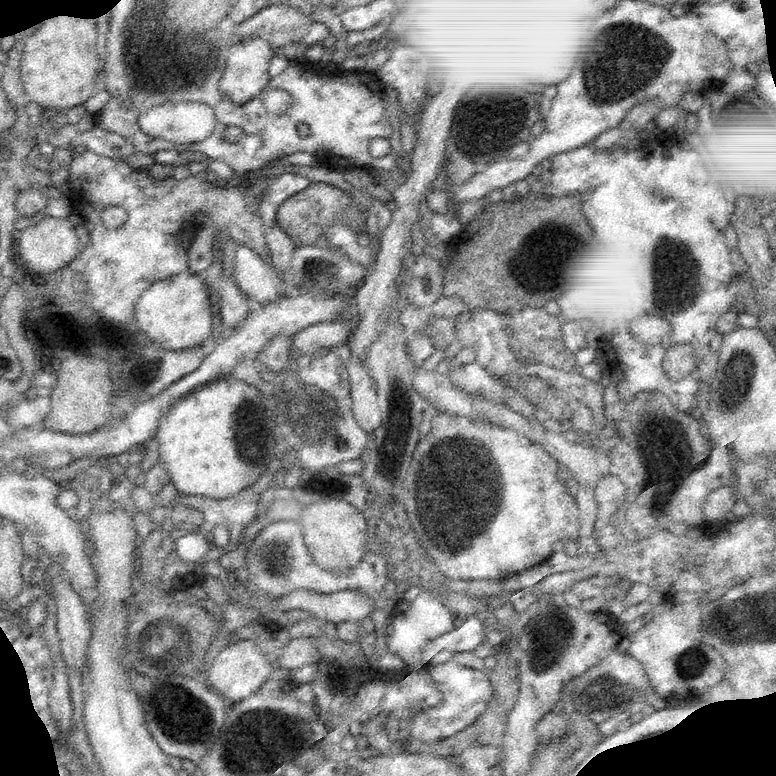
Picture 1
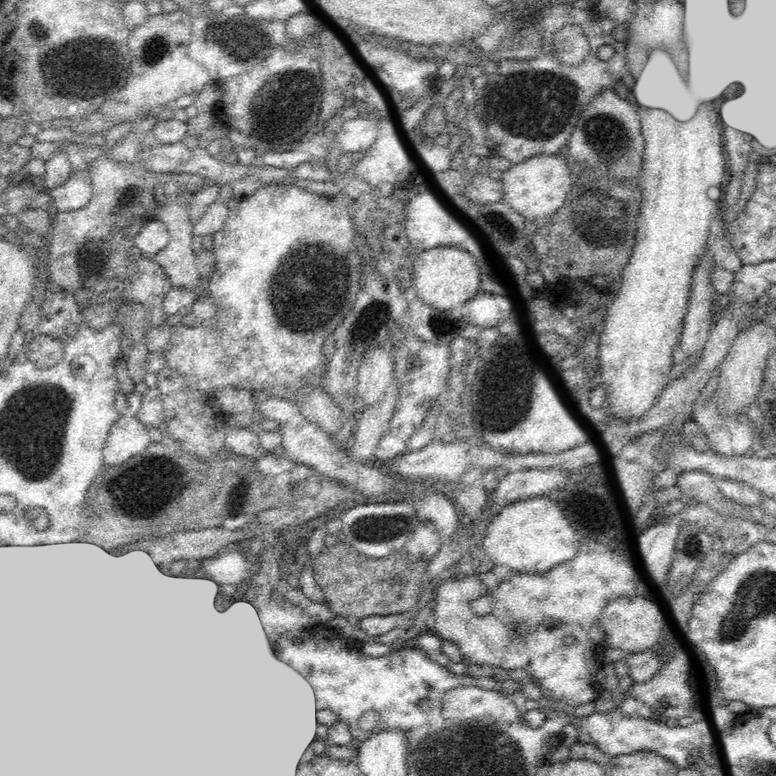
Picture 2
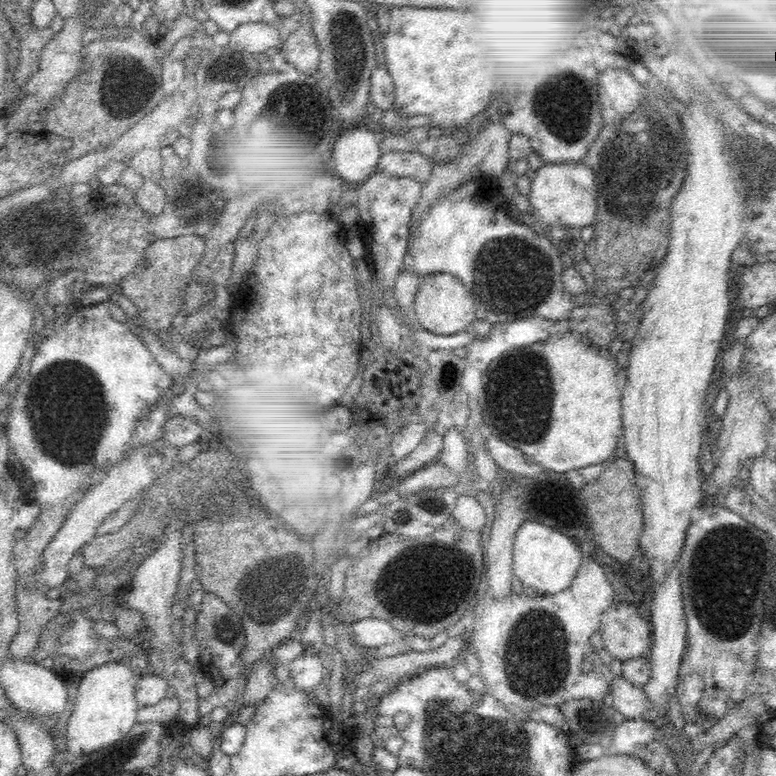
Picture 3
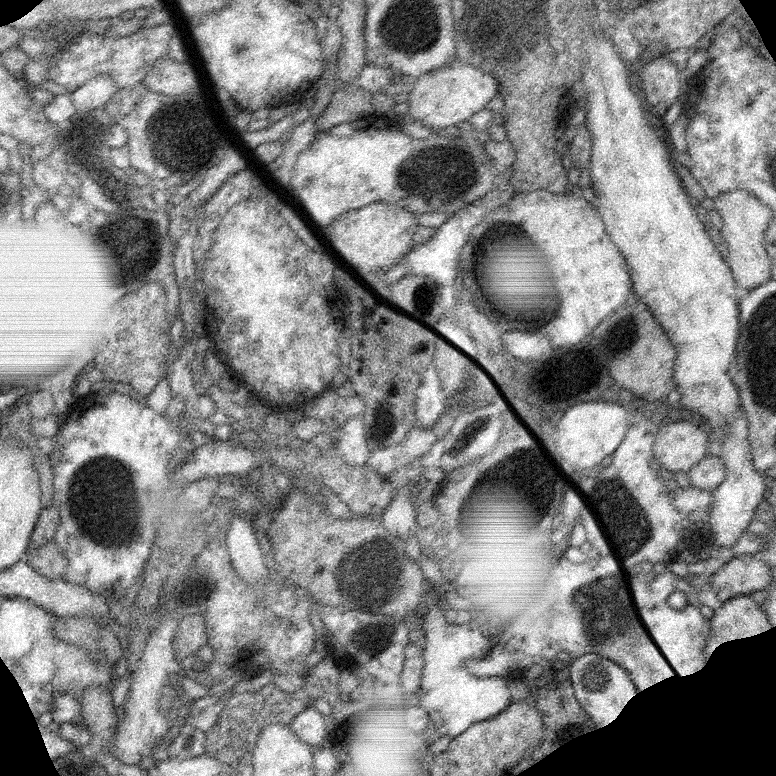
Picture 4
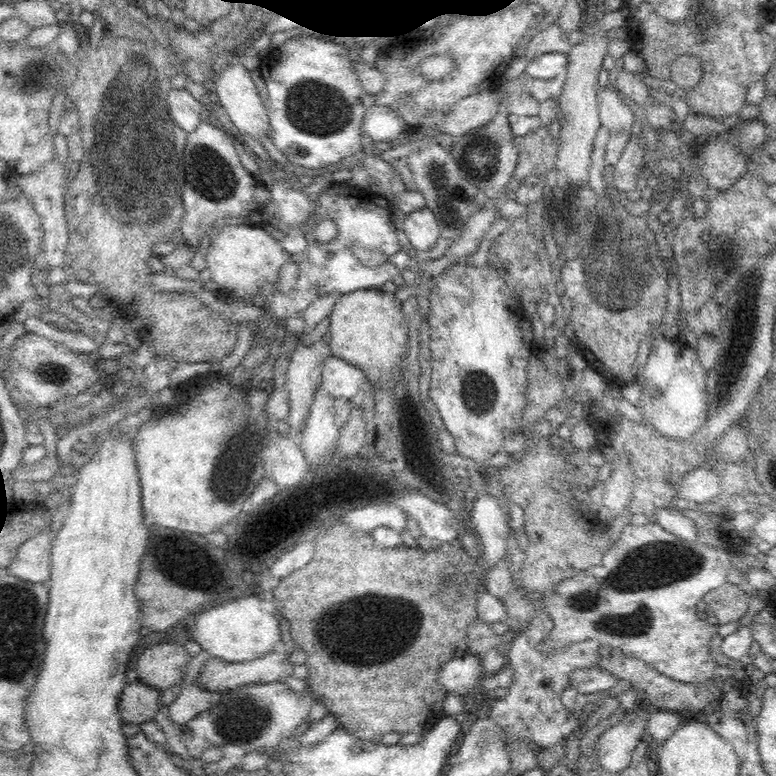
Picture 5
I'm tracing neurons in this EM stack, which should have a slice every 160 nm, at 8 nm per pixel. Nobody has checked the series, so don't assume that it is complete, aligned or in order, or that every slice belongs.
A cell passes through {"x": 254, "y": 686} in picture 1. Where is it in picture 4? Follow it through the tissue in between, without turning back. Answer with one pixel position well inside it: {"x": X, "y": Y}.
{"x": 448, "y": 96}

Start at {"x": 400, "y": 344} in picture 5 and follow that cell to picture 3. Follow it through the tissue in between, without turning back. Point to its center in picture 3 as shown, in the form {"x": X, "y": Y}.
{"x": 443, "y": 307}

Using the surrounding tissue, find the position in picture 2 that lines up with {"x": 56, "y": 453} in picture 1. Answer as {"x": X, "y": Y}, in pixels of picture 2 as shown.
{"x": 660, "y": 439}

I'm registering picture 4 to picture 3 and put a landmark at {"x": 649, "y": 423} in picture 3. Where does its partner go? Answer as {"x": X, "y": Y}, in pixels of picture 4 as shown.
{"x": 647, "y": 248}

